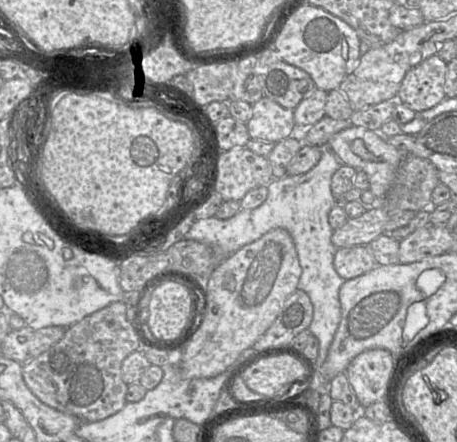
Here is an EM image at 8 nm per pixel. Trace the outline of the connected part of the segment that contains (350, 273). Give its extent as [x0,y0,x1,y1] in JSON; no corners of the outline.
[334,245,376,280]

